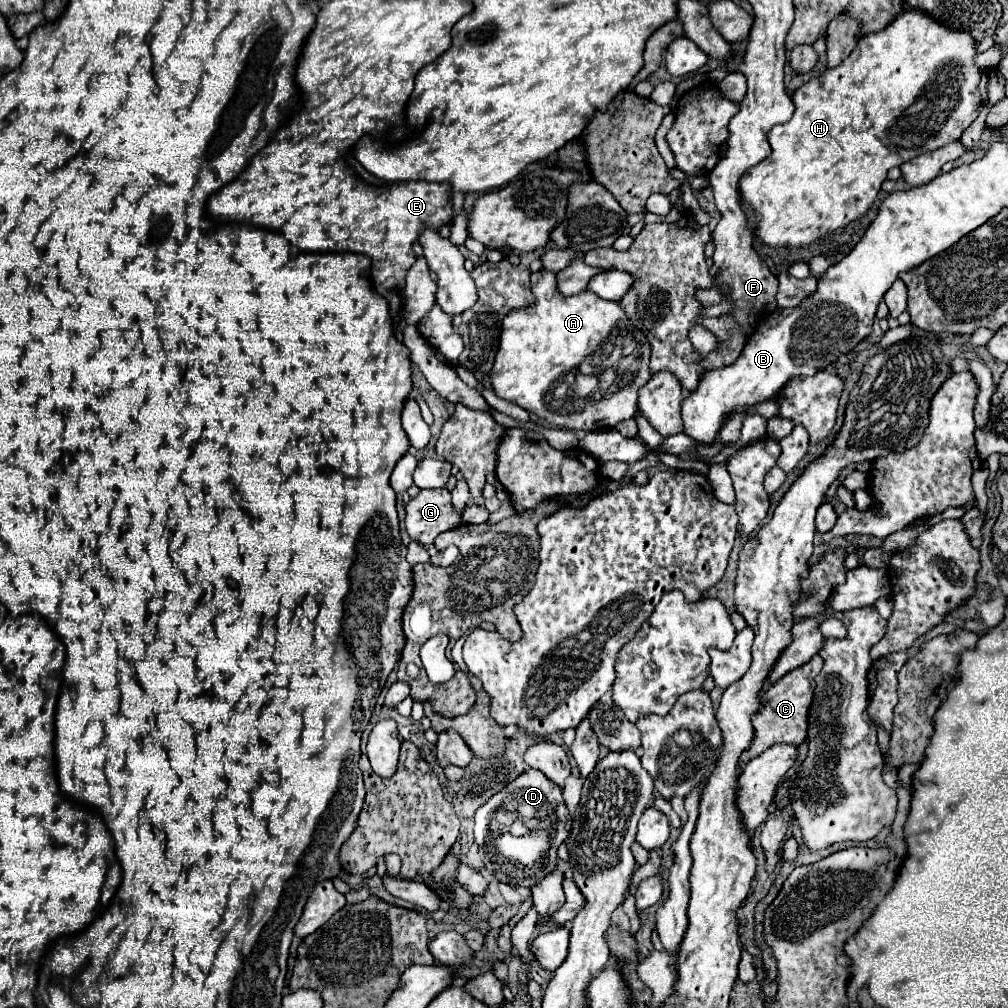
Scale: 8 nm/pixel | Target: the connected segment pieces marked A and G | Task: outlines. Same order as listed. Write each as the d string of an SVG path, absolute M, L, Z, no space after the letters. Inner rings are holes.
M545 268L531 274L531 290L535 294L535 304L531 308L511 310L503 320L499 352L495 356L493 372L489 374L495 394L525 408L531 416L537 416L549 426L561 430L597 432L615 428L619 422L633 418L639 412L637 392L651 380L651 348L645 334L639 328L633 330L619 302L601 300L589 290L577 296L563 296L557 290L557 274ZM583 360L585 376L579 372Z
M421 490L415 498L405 504L407 534L421 542L429 554L437 552L433 546L435 536L461 524L461 514L451 508L449 490Z

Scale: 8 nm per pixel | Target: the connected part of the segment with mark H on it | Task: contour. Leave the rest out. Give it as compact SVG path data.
M903 10L885 30L867 34L863 36L855 50L837 66L831 70L825 70L817 78L811 78L807 84L795 90L793 102L795 102L795 114L789 122L777 124L769 130L767 138L771 144L771 156L767 156L763 162L757 166L749 168L739 182L741 198L743 198L743 208L747 208L749 216L753 216L751 224L755 226L755 234L769 246L807 246L815 242L817 238L823 238L831 232L835 232L841 226L847 226L849 222L861 218L871 204L875 202L883 180L887 178L887 172L893 166L901 166L907 160L913 160L919 154L933 152L937 148L943 148L945 144L959 140L959 136L971 126L971 122L981 114L981 110L987 106L987 84L989 84L989 74L987 70L981 70L975 66L975 56L977 56L977 42L969 32L951 32L951 28L945 28L943 24L937 24L925 16L925 12L909 12Z

